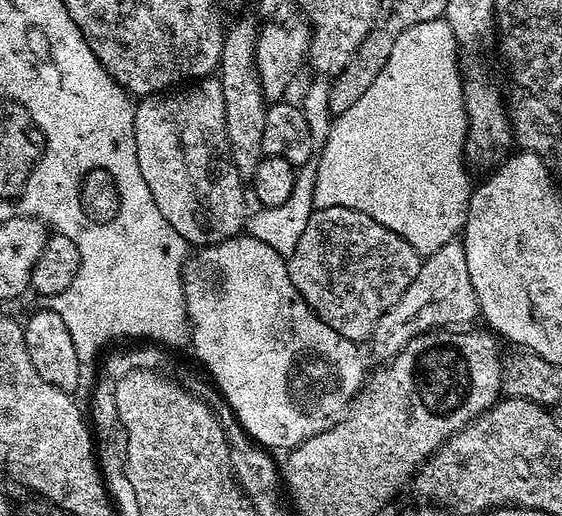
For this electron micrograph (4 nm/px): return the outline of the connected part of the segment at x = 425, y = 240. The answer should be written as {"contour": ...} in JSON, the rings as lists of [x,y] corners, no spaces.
{"contour":[[[440,18],[433,22],[421,22],[417,26],[409,26],[409,30],[405,30],[401,34],[401,38],[397,38],[397,42],[393,42],[393,54],[389,54],[389,62],[385,62],[381,74],[377,74],[377,78],[373,78],[373,86],[369,86],[369,90],[365,90],[365,94],[361,94],[361,98],[357,98],[357,102],[353,102],[353,106],[349,106],[349,110],[345,110],[345,114],[332,119],[327,141],[317,152],[316,185],[313,186],[314,207],[345,206],[349,210],[369,214],[369,218],[373,218],[373,222],[381,222],[381,226],[385,226],[389,230],[393,230],[393,234],[405,238],[405,242],[409,242],[409,246],[413,246],[413,250],[417,250],[420,257],[432,256],[434,252],[441,250],[441,246],[456,239],[462,233],[463,224],[467,221],[467,207],[471,201],[473,183],[471,184],[470,178],[467,177],[469,165],[463,154],[466,137],[467,111],[463,97],[461,56],[457,51],[455,35],[449,22],[446,18]]]}

